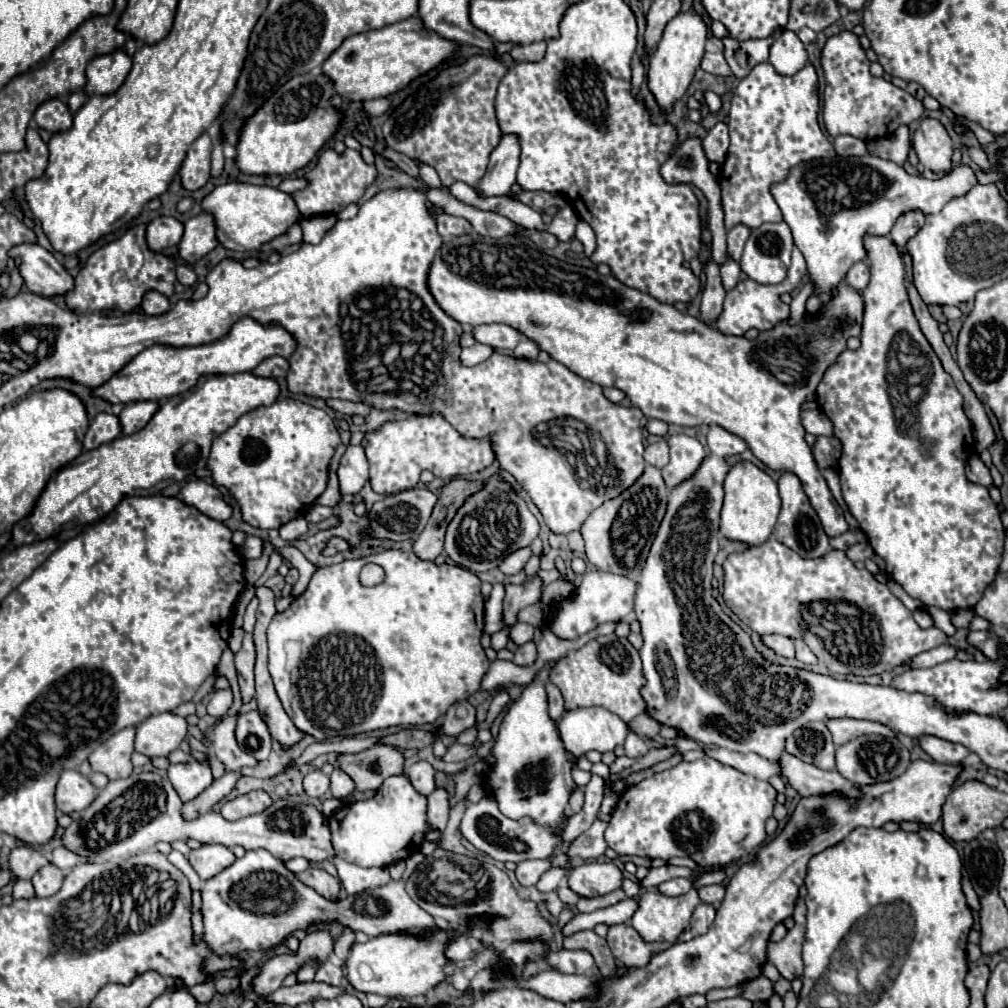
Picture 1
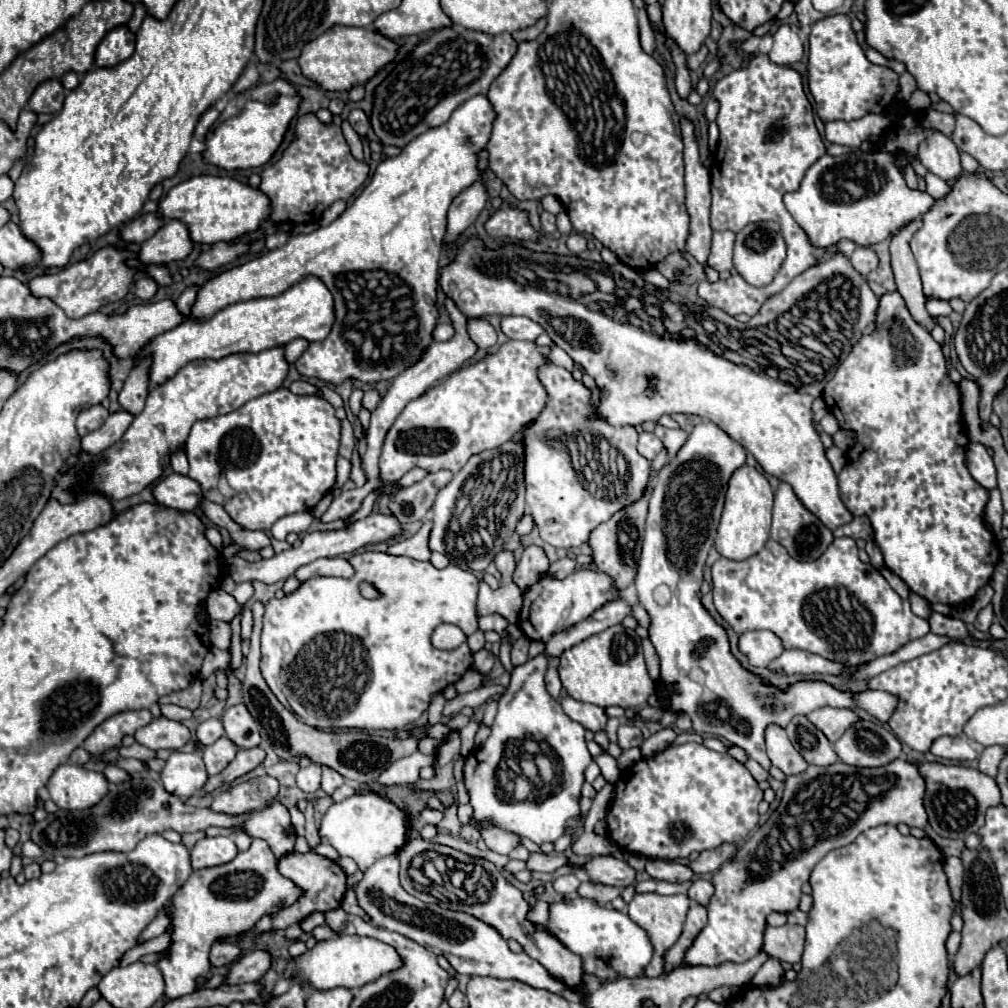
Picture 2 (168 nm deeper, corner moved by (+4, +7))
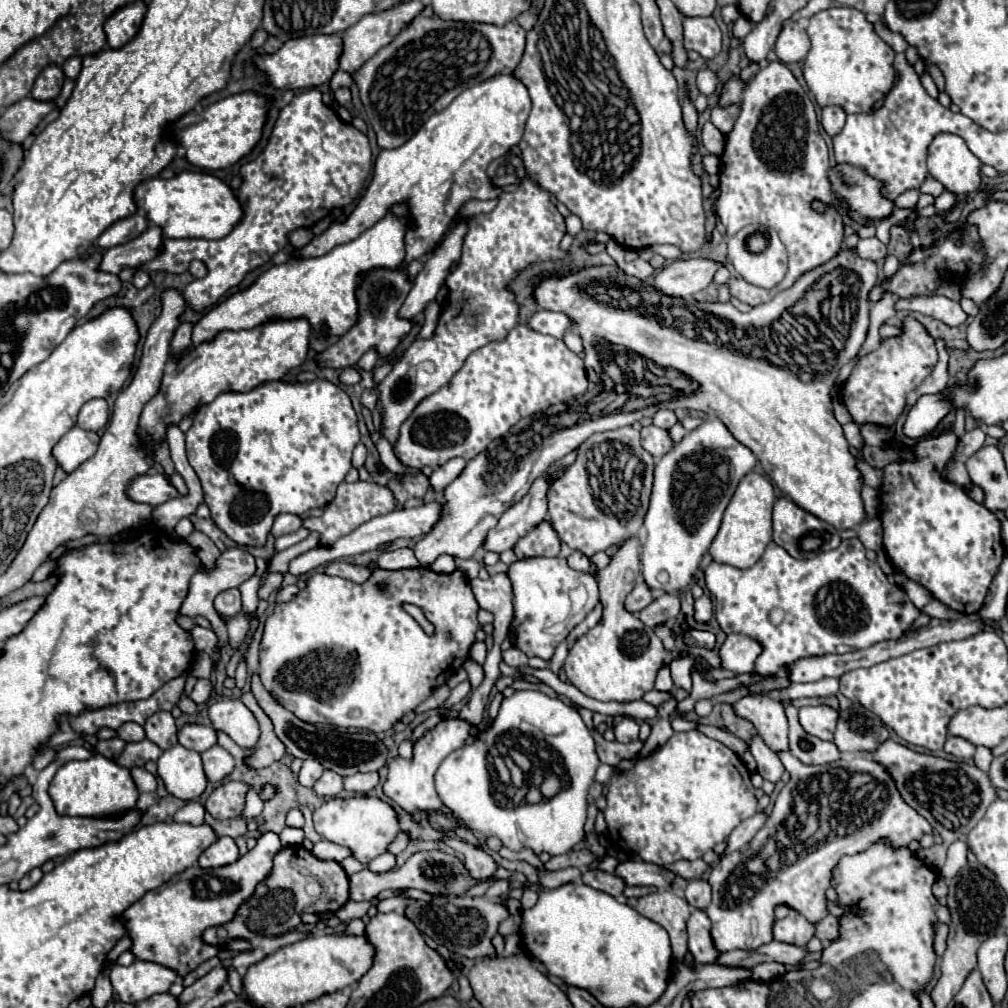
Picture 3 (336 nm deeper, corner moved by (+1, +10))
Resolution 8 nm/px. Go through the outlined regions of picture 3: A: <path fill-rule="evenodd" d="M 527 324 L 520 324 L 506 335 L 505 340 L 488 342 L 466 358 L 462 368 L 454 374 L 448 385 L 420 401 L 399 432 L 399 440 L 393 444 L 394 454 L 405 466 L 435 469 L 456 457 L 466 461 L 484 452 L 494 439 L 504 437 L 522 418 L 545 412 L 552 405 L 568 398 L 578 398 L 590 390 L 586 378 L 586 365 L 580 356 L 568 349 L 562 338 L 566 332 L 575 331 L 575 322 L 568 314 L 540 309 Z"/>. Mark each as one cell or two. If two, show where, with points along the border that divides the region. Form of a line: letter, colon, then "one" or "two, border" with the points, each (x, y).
A: two, border (527, 322), (529, 327), (561, 339)

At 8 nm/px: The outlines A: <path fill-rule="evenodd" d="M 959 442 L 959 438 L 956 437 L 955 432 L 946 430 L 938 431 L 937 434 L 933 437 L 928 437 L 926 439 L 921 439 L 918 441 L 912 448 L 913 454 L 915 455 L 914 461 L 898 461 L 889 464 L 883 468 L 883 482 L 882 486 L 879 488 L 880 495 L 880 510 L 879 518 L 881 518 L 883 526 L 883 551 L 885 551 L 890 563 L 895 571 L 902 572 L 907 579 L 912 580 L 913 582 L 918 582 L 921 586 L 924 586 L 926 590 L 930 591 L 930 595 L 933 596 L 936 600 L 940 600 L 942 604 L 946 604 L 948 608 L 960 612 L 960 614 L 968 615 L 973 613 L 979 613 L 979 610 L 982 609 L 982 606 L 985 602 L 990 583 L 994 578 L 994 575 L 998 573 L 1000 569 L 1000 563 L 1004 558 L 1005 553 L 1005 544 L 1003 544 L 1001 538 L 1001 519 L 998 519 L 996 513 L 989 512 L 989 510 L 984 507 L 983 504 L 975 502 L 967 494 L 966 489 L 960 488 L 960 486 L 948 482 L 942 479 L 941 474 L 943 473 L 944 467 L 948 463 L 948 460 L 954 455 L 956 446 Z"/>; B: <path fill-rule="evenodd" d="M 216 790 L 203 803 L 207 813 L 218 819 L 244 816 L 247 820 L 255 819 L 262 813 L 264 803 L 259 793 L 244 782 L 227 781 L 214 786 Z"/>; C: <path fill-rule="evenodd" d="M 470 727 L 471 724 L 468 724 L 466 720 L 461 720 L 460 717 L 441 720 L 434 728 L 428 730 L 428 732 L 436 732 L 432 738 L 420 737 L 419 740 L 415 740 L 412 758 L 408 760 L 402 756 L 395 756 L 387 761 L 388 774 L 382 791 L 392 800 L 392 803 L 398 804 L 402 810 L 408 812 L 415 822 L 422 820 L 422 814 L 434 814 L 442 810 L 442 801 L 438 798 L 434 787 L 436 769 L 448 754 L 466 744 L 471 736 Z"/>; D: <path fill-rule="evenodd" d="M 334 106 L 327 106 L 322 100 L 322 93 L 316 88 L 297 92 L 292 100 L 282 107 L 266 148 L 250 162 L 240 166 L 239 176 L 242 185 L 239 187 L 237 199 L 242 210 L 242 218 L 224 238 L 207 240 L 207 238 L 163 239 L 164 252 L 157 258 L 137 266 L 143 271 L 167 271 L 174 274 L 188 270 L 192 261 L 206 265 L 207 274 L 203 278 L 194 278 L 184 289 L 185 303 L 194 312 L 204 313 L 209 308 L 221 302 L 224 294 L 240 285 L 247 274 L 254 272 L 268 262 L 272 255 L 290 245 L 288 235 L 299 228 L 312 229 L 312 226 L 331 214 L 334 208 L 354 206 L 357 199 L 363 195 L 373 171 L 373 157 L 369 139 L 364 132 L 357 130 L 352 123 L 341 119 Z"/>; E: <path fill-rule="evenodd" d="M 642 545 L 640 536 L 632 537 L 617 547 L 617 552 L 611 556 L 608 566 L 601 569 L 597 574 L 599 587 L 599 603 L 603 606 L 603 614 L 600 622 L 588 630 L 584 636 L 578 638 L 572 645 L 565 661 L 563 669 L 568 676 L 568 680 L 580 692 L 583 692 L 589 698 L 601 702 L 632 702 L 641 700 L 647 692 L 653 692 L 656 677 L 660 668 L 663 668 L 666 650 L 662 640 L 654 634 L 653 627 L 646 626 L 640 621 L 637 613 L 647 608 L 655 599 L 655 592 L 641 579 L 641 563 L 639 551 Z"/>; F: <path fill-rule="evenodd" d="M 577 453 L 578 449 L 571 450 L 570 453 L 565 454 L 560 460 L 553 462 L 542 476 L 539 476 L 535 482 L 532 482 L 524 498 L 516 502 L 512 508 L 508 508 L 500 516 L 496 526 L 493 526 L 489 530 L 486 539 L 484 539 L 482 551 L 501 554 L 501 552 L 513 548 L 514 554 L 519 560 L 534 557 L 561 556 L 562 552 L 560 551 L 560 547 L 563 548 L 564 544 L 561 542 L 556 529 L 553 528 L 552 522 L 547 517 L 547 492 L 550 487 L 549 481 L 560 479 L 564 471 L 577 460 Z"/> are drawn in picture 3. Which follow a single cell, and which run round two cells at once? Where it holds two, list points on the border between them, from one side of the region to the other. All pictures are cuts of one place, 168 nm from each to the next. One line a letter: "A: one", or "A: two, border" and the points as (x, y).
A: one
B: two, border (251, 788), (245, 795), (241, 814)
C: one
D: one
E: two, border (640, 579), (634, 584), (624, 601), (624, 606), (629, 611), (636, 613)
F: two, border (547, 518), (534, 525), (513, 547)

